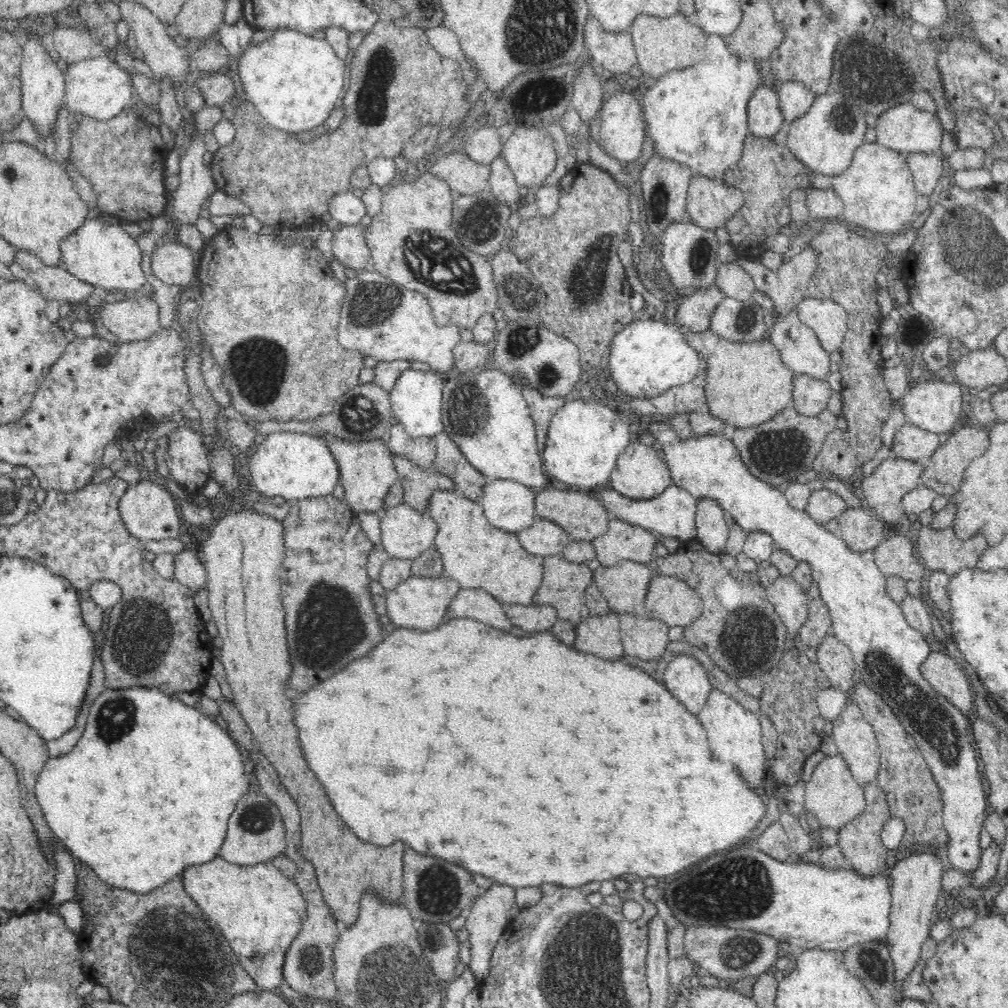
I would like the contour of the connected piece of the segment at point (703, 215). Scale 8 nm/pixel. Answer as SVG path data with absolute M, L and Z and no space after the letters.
M694 174L690 179L686 198L689 220L710 230L726 226L728 220L740 213L745 203L738 187L732 187L720 178Z

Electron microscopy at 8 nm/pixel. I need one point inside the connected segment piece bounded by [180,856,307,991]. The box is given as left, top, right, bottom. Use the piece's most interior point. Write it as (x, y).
(260, 911)

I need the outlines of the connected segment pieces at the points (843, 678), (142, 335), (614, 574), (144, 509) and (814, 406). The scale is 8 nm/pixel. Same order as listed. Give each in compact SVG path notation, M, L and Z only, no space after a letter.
M827 635L816 650L816 658L814 669L824 672L830 686L849 694L856 684L850 649L835 636Z
M131 294L128 298L104 305L100 321L122 343L141 341L159 330L158 310L154 298Z
M620 561L611 567L600 566L593 570L593 582L615 613L645 616L646 596L655 573L652 565Z
M145 475L139 484L129 486L125 496L118 502L118 509L126 529L137 539L180 539L184 534L184 528L176 510L176 502L177 499L164 488L163 483L153 476Z
M796 374L792 378L791 407L807 417L816 416L828 406L832 396L832 388L825 379L817 379L810 375Z

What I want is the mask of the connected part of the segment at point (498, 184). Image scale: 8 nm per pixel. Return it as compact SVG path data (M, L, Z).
M498 155L488 165L491 168L488 190L507 205L514 204L521 198L518 193L521 186L516 182L508 163L502 159L502 155Z

